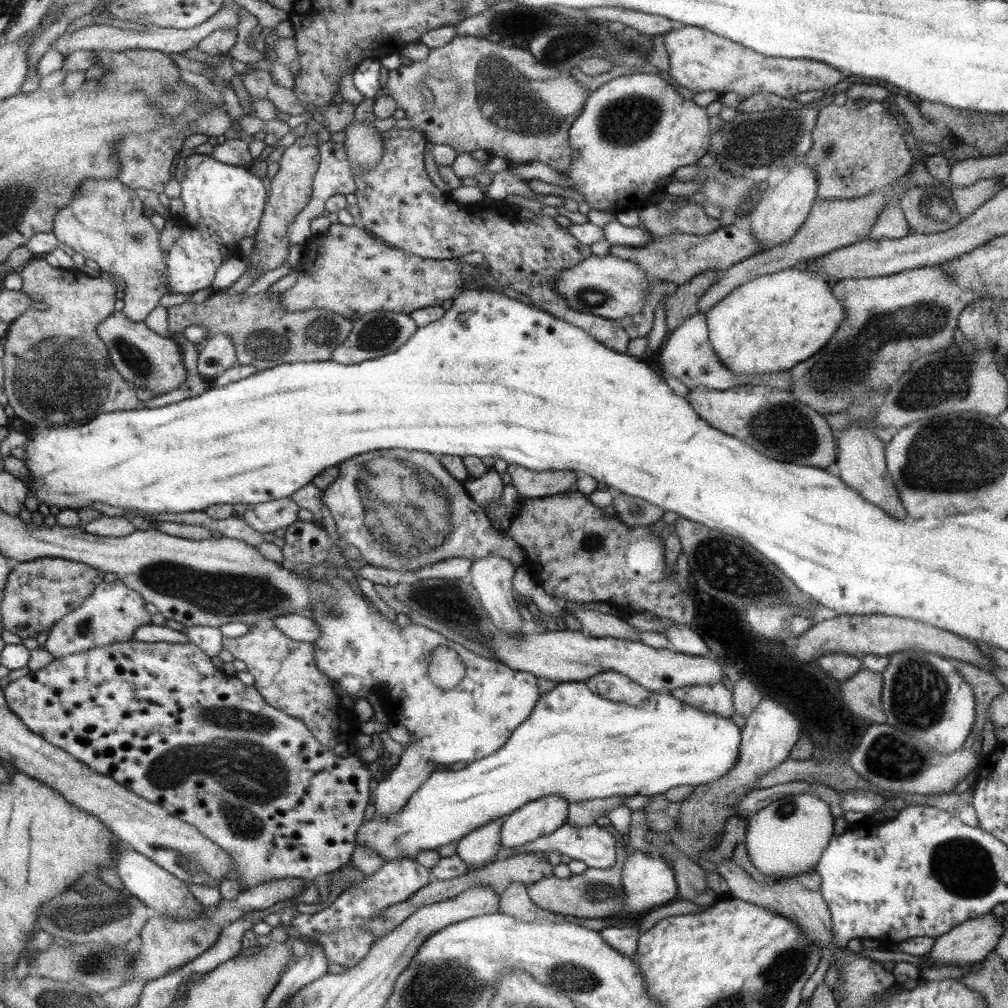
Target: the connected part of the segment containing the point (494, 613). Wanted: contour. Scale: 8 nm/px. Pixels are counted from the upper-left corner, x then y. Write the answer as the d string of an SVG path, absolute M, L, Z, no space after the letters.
M490 555L485 559L473 561L468 579L472 586L477 590L478 596L484 608L490 612L492 622L496 624L496 628L502 634L511 634L511 636L521 636L521 628L523 619L518 612L517 602L514 599L516 594L513 589L513 578L516 567L508 560L500 555Z

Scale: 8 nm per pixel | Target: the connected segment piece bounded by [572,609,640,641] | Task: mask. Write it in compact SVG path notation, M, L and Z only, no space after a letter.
M572 610L587 634L598 637L612 637L640 641L638 630L617 615L604 614L596 610Z

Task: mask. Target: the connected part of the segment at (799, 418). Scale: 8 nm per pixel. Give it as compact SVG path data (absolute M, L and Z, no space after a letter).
M763 385L729 390L698 386L690 390L687 402L709 426L744 441L768 458L822 469L837 462L837 443L825 416L797 400L790 391Z

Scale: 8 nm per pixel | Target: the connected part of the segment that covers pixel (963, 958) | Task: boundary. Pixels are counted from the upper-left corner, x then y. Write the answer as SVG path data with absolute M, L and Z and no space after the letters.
M986 914L982 917L966 920L955 926L950 932L942 934L942 936L935 937L936 942L934 946L930 948L930 952L925 955L927 965L932 966L935 962L940 964L954 964L954 962L973 963L983 960L984 956L988 956L988 952L995 950L996 944L998 944L998 938L1000 934L1004 934L1004 926L1001 921L1003 918L996 918L994 914Z

